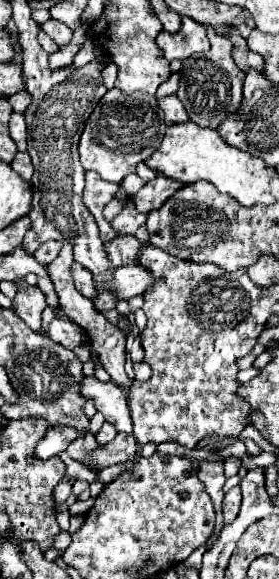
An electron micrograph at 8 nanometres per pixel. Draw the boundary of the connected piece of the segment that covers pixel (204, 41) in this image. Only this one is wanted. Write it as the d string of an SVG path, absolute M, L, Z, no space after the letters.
M182 17L180 31L166 33L166 29L162 29L156 43L164 51L166 59L170 59L170 61L186 59L194 53L210 49L210 43L206 37L206 27L202 27L202 23L194 23L194 19L186 19L186 17Z

